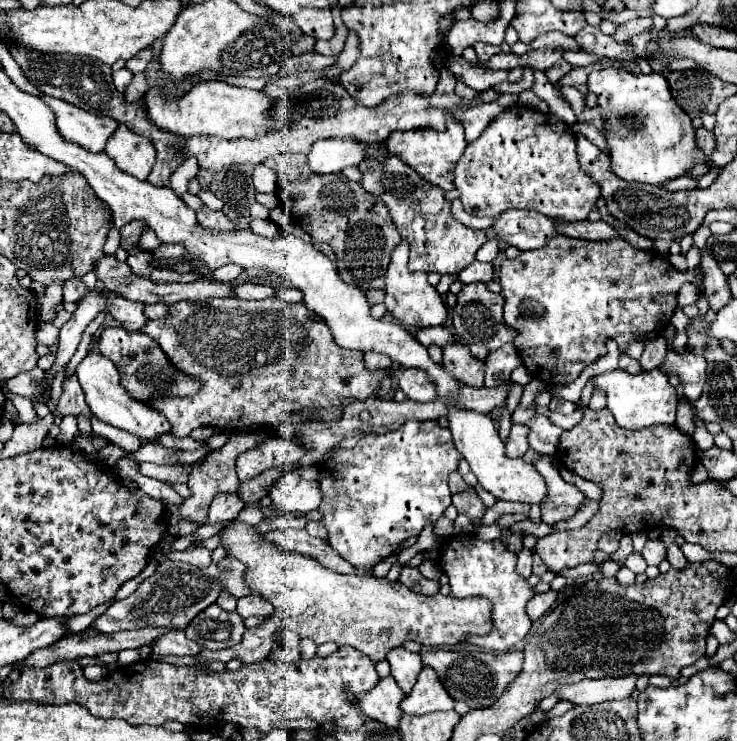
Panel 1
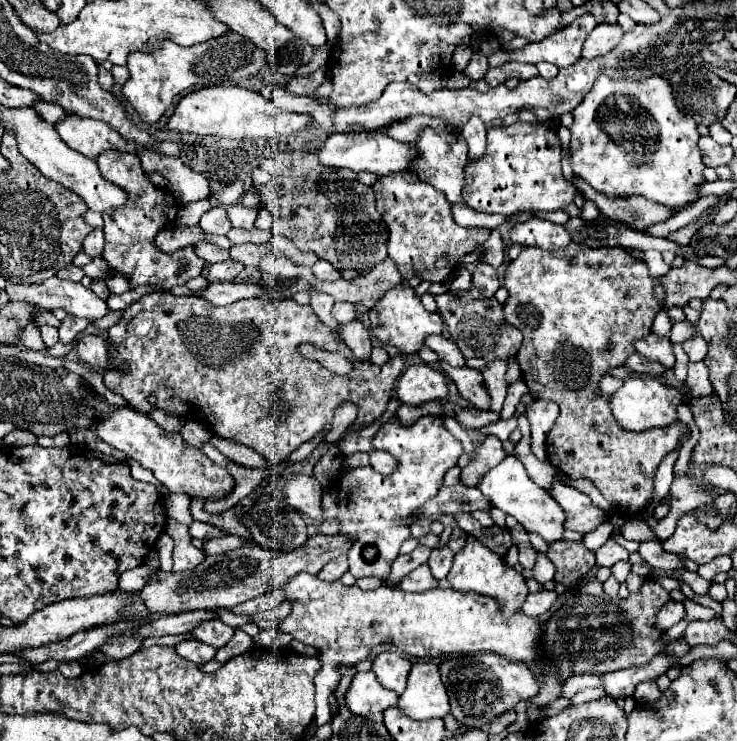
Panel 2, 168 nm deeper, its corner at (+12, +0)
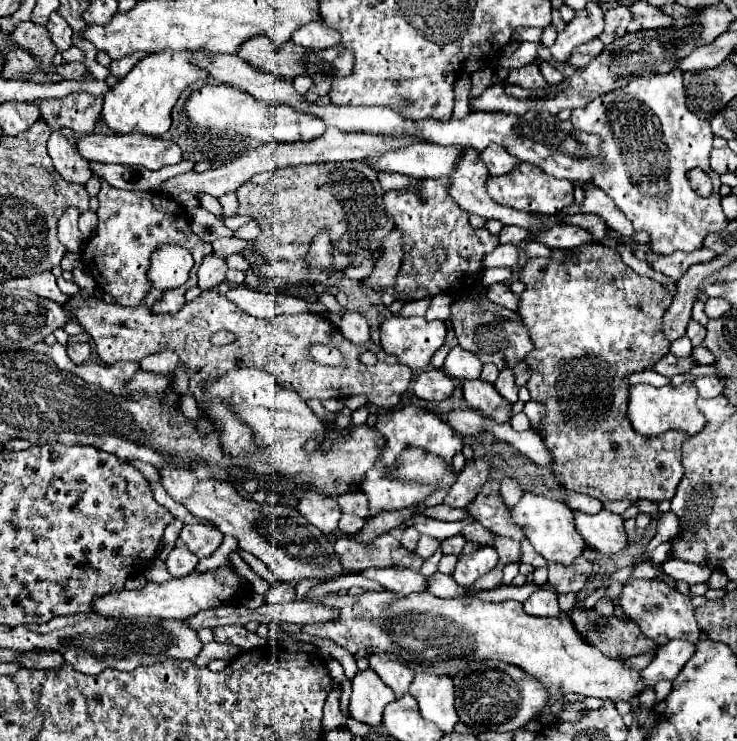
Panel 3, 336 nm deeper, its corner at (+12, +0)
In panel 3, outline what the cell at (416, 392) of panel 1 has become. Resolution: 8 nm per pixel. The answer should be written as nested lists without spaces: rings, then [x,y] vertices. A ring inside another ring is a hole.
[[[426,369],[414,381],[414,393],[426,401],[444,401],[452,395],[452,379],[442,369]]]

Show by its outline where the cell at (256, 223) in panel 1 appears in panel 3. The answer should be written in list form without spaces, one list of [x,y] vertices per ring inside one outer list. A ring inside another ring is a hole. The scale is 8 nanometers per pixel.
[[[226,193],[226,195],[222,195],[218,201],[220,201],[220,205],[222,205],[222,209],[224,209],[224,213],[226,213],[228,217],[234,217],[234,215],[236,215],[236,207],[238,207],[236,193]]]

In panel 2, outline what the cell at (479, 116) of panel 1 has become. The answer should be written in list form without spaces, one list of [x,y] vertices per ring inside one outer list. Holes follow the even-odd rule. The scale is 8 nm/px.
[[[476,115],[470,117],[468,123],[460,127],[460,133],[468,143],[468,155],[478,159],[486,147],[486,125],[482,123],[482,119]]]

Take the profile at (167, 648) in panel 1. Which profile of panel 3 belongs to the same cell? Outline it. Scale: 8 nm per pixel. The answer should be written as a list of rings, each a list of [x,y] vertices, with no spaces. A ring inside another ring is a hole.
[[[212,641],[212,643],[206,643],[206,645],[202,647],[200,655],[196,657],[196,665],[206,667],[206,665],[208,665],[210,661],[214,661],[214,659],[232,661],[232,659],[238,657],[240,653],[242,653],[242,649],[236,647],[236,645],[226,645],[226,643],[216,643],[216,641]]]

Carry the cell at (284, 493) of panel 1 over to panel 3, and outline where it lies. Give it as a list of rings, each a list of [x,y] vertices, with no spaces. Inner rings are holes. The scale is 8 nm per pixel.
[[[310,491],[308,497],[304,497],[298,503],[296,509],[300,515],[304,515],[308,519],[308,523],[318,527],[326,535],[332,535],[338,529],[342,511],[340,511],[336,499],[332,499],[332,497],[322,497],[322,495]]]

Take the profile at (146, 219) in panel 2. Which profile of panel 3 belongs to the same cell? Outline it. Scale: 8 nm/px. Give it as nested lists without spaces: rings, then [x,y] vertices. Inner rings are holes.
[[[102,181],[102,189],[98,193],[98,229],[96,233],[84,243],[80,251],[80,259],[98,283],[98,287],[112,295],[116,305],[122,307],[136,307],[146,291],[148,291],[148,277],[144,277],[144,271],[148,271],[148,255],[160,245],[160,243],[176,243],[180,247],[186,247],[194,257],[194,269],[190,273],[190,279],[174,289],[166,291],[160,302],[153,306],[153,312],[174,314],[180,311],[186,303],[184,293],[190,287],[196,287],[196,271],[202,265],[202,259],[212,255],[212,245],[204,243],[196,233],[190,229],[188,213],[184,207],[180,207],[174,199],[164,199],[150,191],[126,191],[126,189],[114,189],[108,183]]]

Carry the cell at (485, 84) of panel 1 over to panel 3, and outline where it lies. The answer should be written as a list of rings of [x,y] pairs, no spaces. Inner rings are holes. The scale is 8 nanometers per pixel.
[[[530,63],[526,67],[520,67],[520,69],[514,69],[510,71],[510,77],[508,77],[508,83],[512,85],[518,85],[518,87],[528,87],[528,89],[538,89],[538,87],[546,87],[546,81],[540,73],[540,69]]]

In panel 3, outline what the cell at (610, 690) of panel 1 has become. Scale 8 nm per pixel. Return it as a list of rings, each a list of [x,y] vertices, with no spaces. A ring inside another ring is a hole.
[[[672,641],[658,647],[658,653],[652,659],[652,663],[640,671],[644,683],[656,685],[662,679],[674,681],[692,655],[694,655],[694,645],[684,641]]]

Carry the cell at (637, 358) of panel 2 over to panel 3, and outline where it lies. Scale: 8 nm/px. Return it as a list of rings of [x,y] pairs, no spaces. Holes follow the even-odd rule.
[[[670,353],[660,363],[656,363],[654,371],[658,371],[660,375],[666,375],[666,377],[674,377],[680,373],[688,373],[692,365],[698,365],[694,357],[676,357],[674,353]]]

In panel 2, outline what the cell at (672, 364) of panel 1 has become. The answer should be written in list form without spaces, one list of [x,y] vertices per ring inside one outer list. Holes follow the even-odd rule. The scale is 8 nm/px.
[[[702,361],[688,363],[688,377],[686,377],[684,385],[688,387],[688,399],[706,397],[714,391],[708,381],[708,367],[704,367]]]

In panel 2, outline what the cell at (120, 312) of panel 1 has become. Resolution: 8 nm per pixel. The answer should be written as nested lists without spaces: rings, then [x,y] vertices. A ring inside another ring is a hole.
[[[52,277],[40,285],[6,285],[6,293],[12,301],[26,301],[34,307],[52,311],[64,309],[70,315],[84,317],[88,321],[102,319],[110,309],[104,299],[100,299],[90,287],[82,283],[64,281]]]

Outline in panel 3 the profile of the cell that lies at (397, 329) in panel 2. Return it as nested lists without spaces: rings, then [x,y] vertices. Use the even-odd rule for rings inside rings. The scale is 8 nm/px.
[[[388,317],[380,325],[380,345],[388,355],[398,357],[398,361],[412,371],[422,371],[430,365],[432,355],[444,345],[446,339],[446,323],[444,321],[426,321],[424,317]]]

